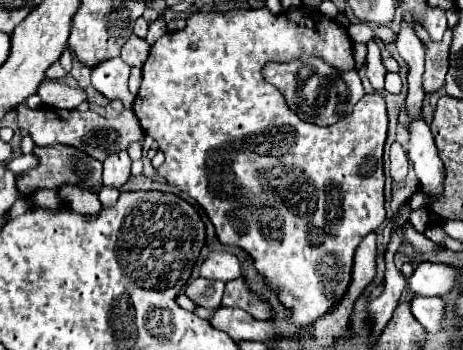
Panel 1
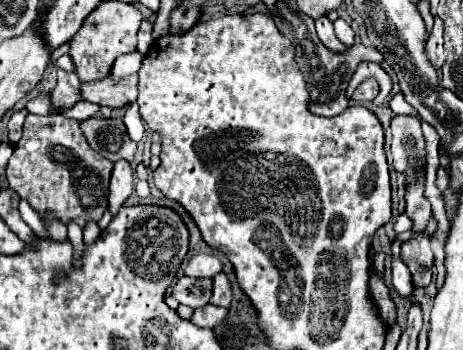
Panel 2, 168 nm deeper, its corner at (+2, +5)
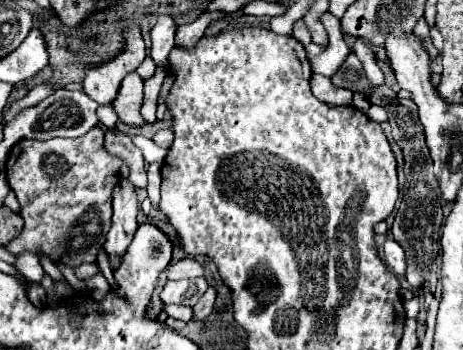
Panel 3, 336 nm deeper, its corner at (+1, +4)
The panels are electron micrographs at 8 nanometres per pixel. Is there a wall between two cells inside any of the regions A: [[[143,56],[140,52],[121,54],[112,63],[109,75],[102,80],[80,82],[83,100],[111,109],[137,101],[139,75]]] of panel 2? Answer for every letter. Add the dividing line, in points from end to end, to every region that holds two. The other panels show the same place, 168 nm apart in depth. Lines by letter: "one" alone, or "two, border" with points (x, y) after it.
A: two, border (136, 73), (131, 73), (117, 82), (107, 77)

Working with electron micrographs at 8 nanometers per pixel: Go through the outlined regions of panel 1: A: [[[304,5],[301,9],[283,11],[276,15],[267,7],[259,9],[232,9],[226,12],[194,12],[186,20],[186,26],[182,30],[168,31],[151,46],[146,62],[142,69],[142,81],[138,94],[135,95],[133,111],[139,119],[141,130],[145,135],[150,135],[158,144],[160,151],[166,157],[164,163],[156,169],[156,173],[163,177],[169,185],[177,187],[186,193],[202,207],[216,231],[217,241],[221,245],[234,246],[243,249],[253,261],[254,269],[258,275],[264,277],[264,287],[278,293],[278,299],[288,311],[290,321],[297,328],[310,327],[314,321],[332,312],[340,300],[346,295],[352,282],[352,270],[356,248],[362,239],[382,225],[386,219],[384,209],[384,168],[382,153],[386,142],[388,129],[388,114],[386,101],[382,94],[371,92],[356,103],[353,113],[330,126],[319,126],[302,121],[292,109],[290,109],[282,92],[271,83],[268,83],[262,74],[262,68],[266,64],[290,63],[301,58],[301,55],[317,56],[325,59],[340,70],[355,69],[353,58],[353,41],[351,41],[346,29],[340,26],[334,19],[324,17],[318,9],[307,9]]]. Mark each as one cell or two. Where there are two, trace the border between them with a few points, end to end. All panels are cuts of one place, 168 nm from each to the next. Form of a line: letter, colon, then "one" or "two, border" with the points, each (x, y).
A: one

